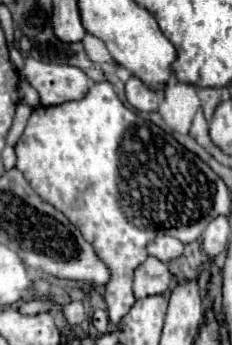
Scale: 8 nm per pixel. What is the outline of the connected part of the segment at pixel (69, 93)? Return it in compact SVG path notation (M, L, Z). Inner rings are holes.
M30 56L26 58L20 74L38 92L42 106L82 100L90 88L90 80L80 68L64 64L42 64Z

